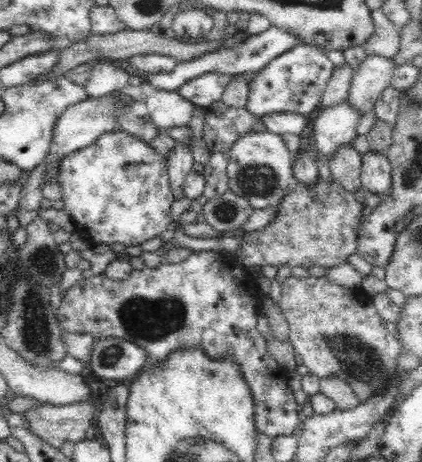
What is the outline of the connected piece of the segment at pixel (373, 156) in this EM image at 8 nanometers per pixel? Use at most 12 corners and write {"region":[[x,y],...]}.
{"region":[[362,156],[361,185],[370,194],[392,187],[389,157]]}

